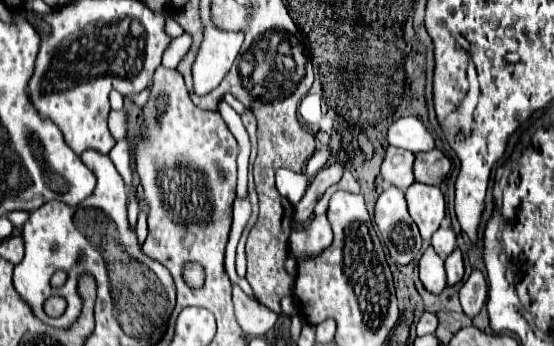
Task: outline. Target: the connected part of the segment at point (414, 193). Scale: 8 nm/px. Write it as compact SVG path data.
M416 182L406 190L406 200L412 220L418 224L422 238L428 242L446 216L446 200L442 190L438 186Z

